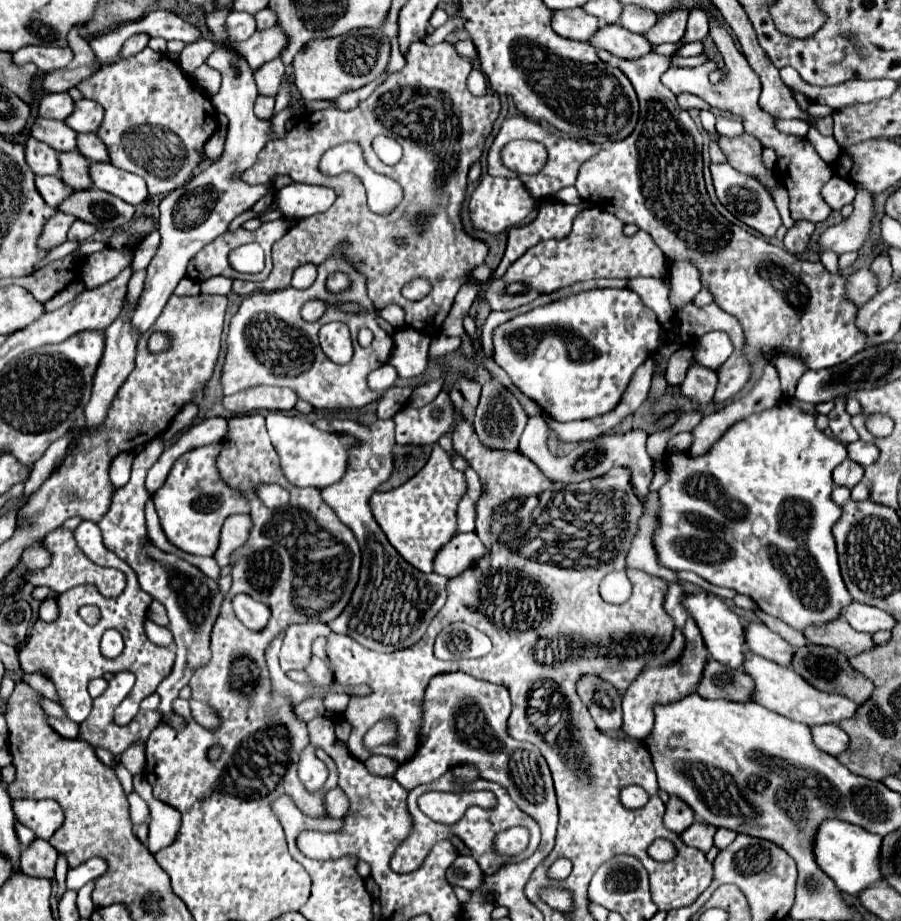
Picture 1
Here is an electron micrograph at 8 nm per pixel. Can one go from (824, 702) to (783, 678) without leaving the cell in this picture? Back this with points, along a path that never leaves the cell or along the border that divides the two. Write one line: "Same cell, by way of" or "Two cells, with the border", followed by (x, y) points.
Same cell, by way of (804, 694)

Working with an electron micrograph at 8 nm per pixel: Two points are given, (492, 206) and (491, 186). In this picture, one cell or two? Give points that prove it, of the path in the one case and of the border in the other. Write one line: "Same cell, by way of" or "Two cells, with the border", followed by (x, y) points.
Same cell, by way of (485, 195)

